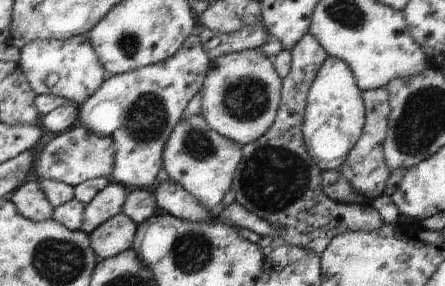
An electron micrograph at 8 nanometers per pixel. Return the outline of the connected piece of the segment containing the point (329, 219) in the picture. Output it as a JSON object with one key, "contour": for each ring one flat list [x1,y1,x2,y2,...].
{"contour":[[306,33,306,36,294,46,291,50,290,72,286,74,286,78,282,78,281,100,276,120,268,132,262,135,262,138,242,147,242,158,231,183,231,190,236,193,234,202,253,212,268,224,276,226,280,230,280,243,286,246,302,247,304,250,310,250,310,252,319,255,326,250,335,236,343,232,374,232,374,230,381,230,382,224,385,224,371,202,366,204,337,203,328,198,322,190,321,168,314,164,314,159,306,150,302,134,302,121,304,120,308,91,328,55,312,34]]}

